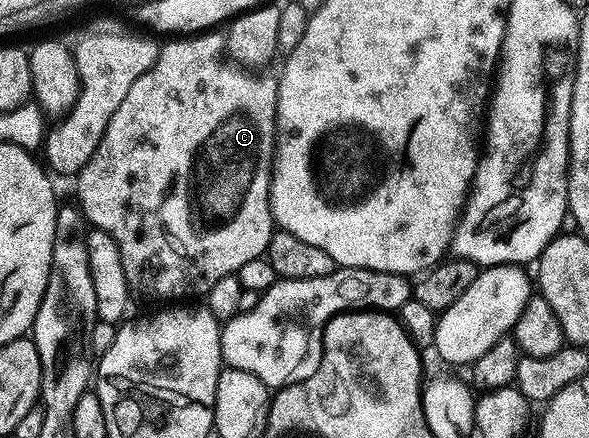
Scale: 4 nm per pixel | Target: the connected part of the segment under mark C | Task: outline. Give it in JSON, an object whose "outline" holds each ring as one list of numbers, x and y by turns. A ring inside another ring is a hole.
{"outline":[[216,30,200,31,197,34,187,35,185,38,167,39,167,44,161,45,158,53,158,61,132,84,132,90,128,90,128,94,124,94,124,102,120,102,120,106,116,106,116,114,112,114,112,118,108,122,108,126,104,130,104,138,100,138,100,146,96,146,96,154,92,154,92,158,77,173,78,180,78,198,80,207,85,219,91,225,106,233,118,243,120,246,120,260,124,262,124,272,128,278,131,289,135,293,143,292,146,296,159,296,162,302,174,302,177,296,198,296,208,293,212,290,212,286,216,286,216,282,220,282,220,278,228,278,233,276,240,270,240,266,244,266,244,262,252,262,252,258,257,256,265,256,266,248,270,244,272,234,276,231,274,215,270,209,270,178,274,174,274,154,276,151,276,137,278,135,278,76,275,73,262,72,257,76,254,72,245,72,242,68,236,68,225,60,226,52,228,53,228,40,225,35,220,36]]}

